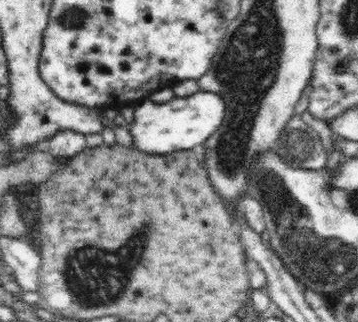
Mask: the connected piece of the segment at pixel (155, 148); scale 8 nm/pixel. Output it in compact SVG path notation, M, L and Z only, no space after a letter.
M201 89L186 97L176 97L158 104L143 99L133 110L133 119L128 127L133 136L136 149L149 154L172 153L178 150L192 150L204 144L221 126L226 115L226 104L220 94L205 92Z

